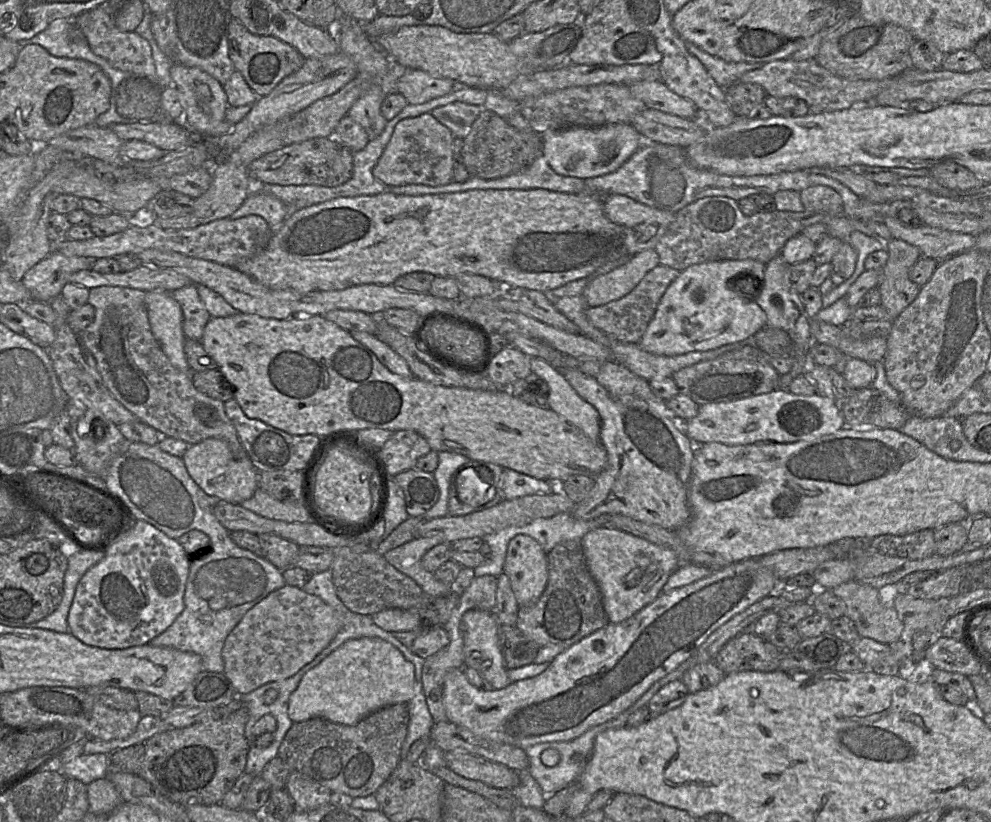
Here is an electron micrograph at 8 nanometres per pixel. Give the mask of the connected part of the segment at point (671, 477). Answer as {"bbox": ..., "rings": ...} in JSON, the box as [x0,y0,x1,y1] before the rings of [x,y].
{"bbox":[555,368,693,530],"rings":[[[571,368],[555,369],[566,378],[566,380],[571,384],[571,386],[575,389],[575,391],[580,395],[581,398],[593,405],[598,411],[600,415],[600,441],[607,452],[607,463],[604,469],[594,477],[594,487],[583,501],[576,504],[571,513],[572,516],[578,520],[593,520],[602,514],[620,514],[635,519],[637,521],[658,525],[668,530],[678,530],[680,527],[685,525],[691,515],[688,503],[688,487],[692,475],[693,442],[682,430],[677,419],[674,416],[665,416],[663,414],[660,414],[659,412],[651,408],[647,402],[639,398],[635,398],[630,401],[614,400],[610,396],[608,391],[602,385],[600,385],[595,378],[586,375],[578,370]]]}

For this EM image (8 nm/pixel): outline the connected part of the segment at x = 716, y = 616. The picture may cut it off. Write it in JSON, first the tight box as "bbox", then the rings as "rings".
{"bbox":[443,559,778,750],"rings":[[[746,559],[732,563],[726,567],[713,571],[712,574],[706,578],[679,588],[675,588],[666,593],[661,592],[661,594],[652,603],[642,608],[630,618],[617,624],[608,623],[605,627],[593,632],[592,634],[581,639],[579,642],[566,648],[562,653],[558,654],[547,667],[547,669],[539,675],[512,682],[505,688],[495,689],[492,691],[481,690],[473,686],[467,680],[462,668],[453,669],[446,674],[444,681],[443,699],[447,721],[467,728],[480,738],[487,739],[493,742],[509,744],[523,750],[538,743],[573,740],[585,733],[587,730],[616,718],[619,714],[628,709],[655,682],[675,670],[682,662],[684,662],[692,654],[694,654],[716,629],[718,629],[720,626],[725,624],[737,614],[746,610],[751,605],[767,597],[774,588],[777,581],[778,578],[770,569],[760,565],[754,559]]]}

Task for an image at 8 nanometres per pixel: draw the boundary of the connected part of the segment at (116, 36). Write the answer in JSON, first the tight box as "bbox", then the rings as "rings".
{"bbox":[75,6,158,82],"rings":[[[99,6],[81,13],[75,18],[77,25],[84,33],[92,52],[128,75],[146,77],[158,82],[152,49],[146,39],[133,32],[123,32],[114,22],[113,13],[104,6]]]}

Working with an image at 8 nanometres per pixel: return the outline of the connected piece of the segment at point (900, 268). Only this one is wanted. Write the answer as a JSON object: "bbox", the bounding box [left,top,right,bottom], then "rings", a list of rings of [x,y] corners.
{"bbox":[877,238,922,320],"rings":[[[894,238],[887,243],[887,252],[889,258],[880,270],[881,280],[877,288],[880,305],[895,320],[919,295],[921,287],[910,279],[909,272],[922,254],[919,248]]]}

